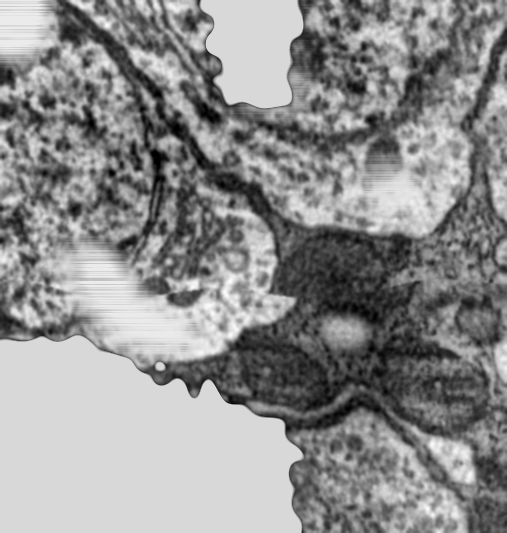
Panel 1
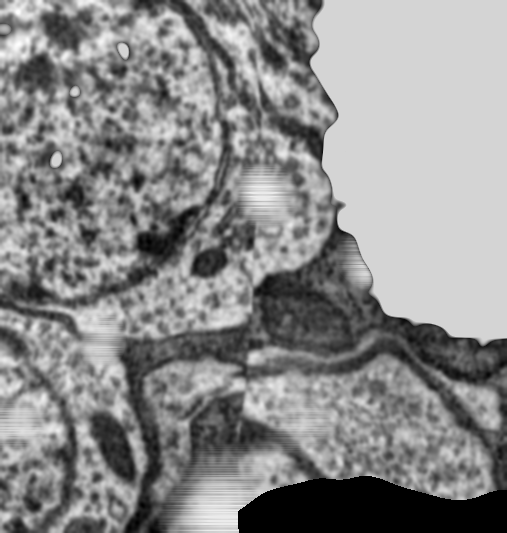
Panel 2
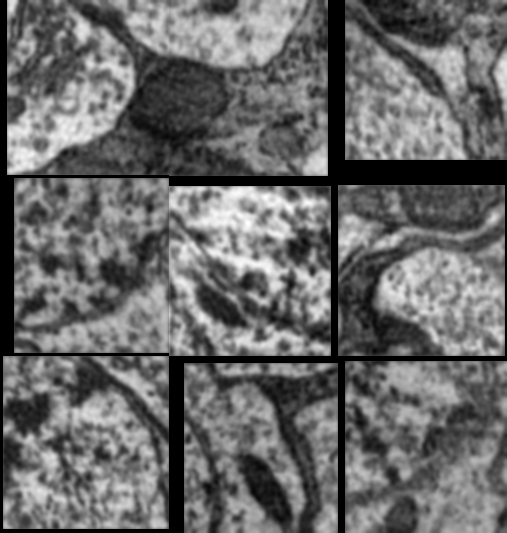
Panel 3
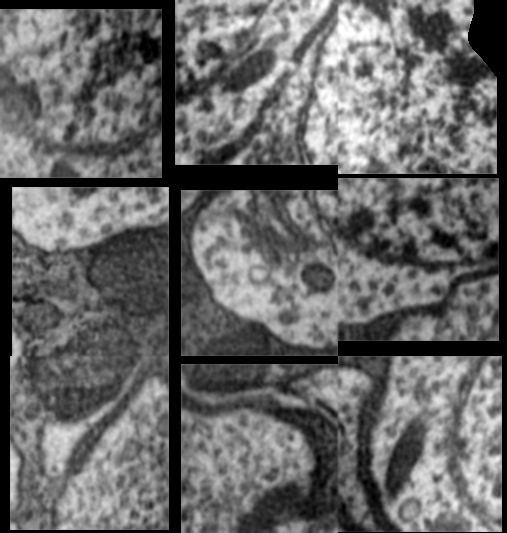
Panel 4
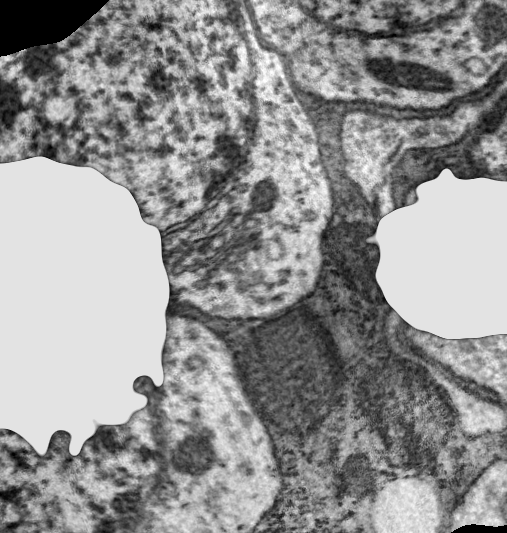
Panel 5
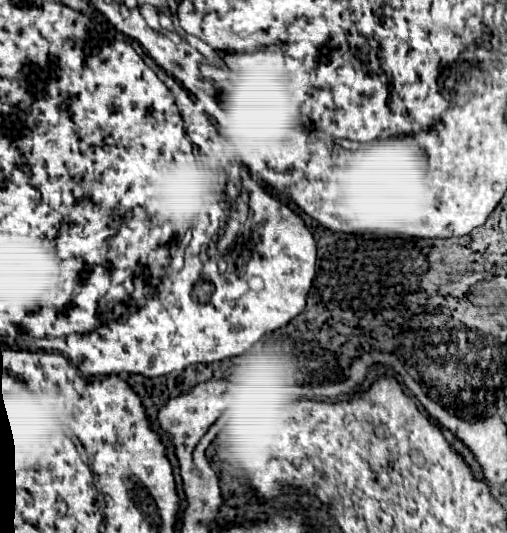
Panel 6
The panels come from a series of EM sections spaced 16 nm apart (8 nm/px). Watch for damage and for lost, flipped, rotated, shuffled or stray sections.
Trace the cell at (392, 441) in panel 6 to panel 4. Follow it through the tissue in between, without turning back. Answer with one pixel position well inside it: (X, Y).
(128, 524)

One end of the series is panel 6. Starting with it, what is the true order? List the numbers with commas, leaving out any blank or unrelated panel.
6, 4, 3, 5, 2, 1

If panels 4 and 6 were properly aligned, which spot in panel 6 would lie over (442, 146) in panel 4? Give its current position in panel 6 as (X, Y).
(52, 205)

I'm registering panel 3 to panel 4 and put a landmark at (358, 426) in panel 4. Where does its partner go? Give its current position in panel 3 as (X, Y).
(315, 458)

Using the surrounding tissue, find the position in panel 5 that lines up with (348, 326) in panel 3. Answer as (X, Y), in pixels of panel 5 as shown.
(450, 151)

